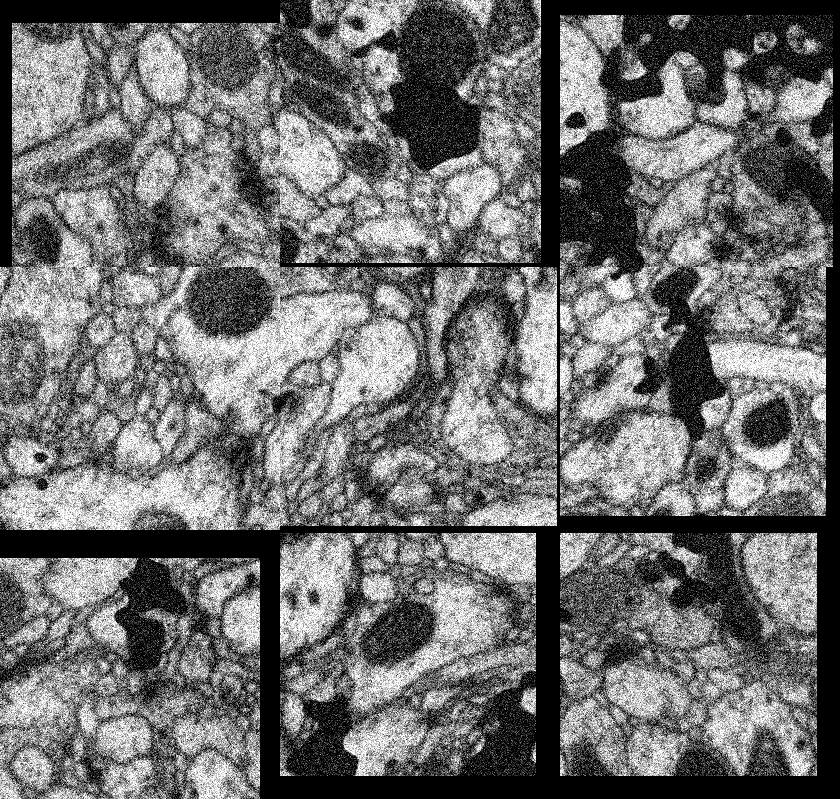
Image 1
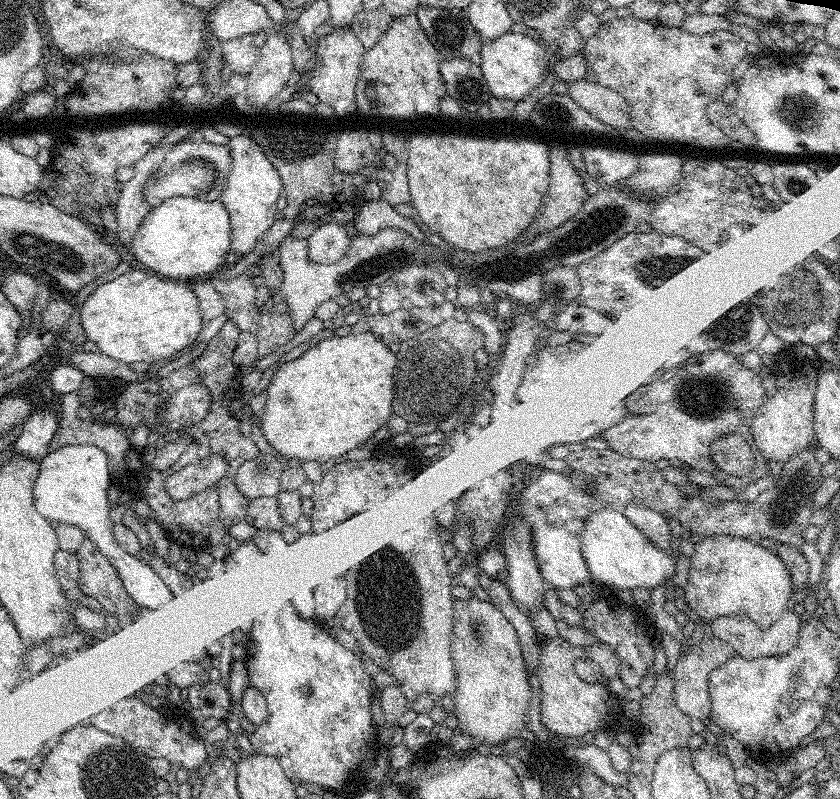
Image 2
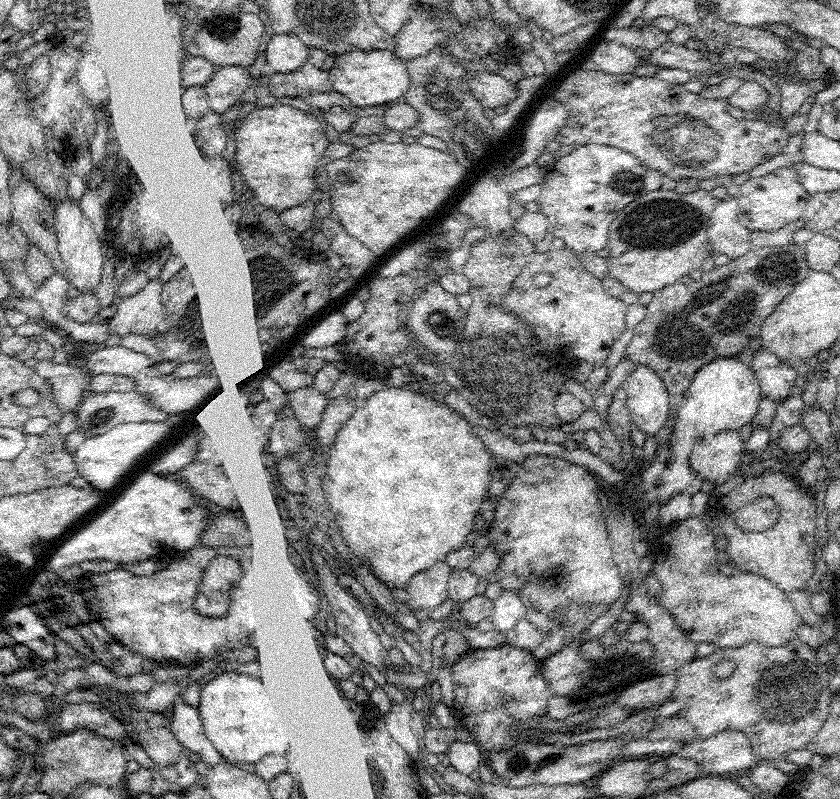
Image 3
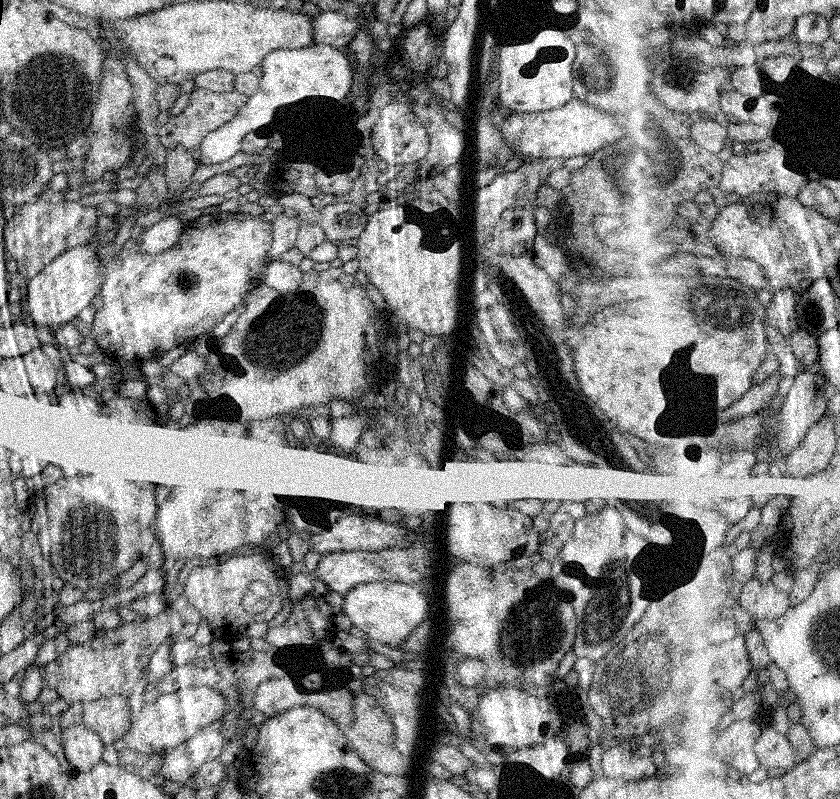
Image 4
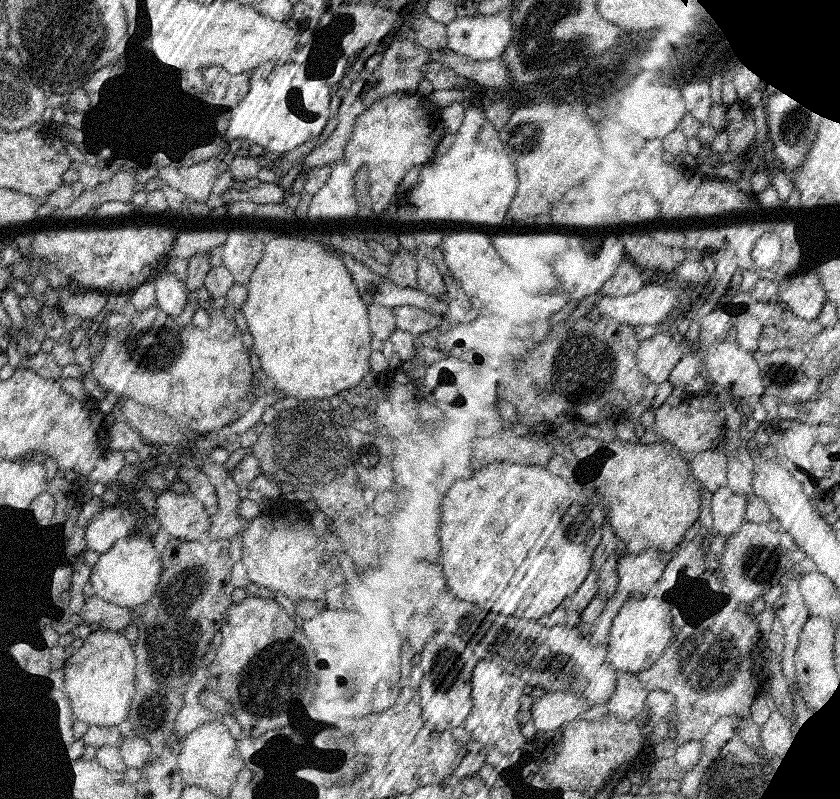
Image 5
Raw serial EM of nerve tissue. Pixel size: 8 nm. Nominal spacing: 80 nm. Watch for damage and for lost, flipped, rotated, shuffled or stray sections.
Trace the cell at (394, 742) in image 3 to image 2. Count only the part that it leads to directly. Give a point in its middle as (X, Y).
(100, 579)

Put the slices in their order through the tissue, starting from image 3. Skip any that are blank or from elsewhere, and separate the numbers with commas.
3, 5, 1, 4, 2

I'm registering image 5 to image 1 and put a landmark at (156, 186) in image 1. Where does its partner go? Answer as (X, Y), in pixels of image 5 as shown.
(565, 713)

